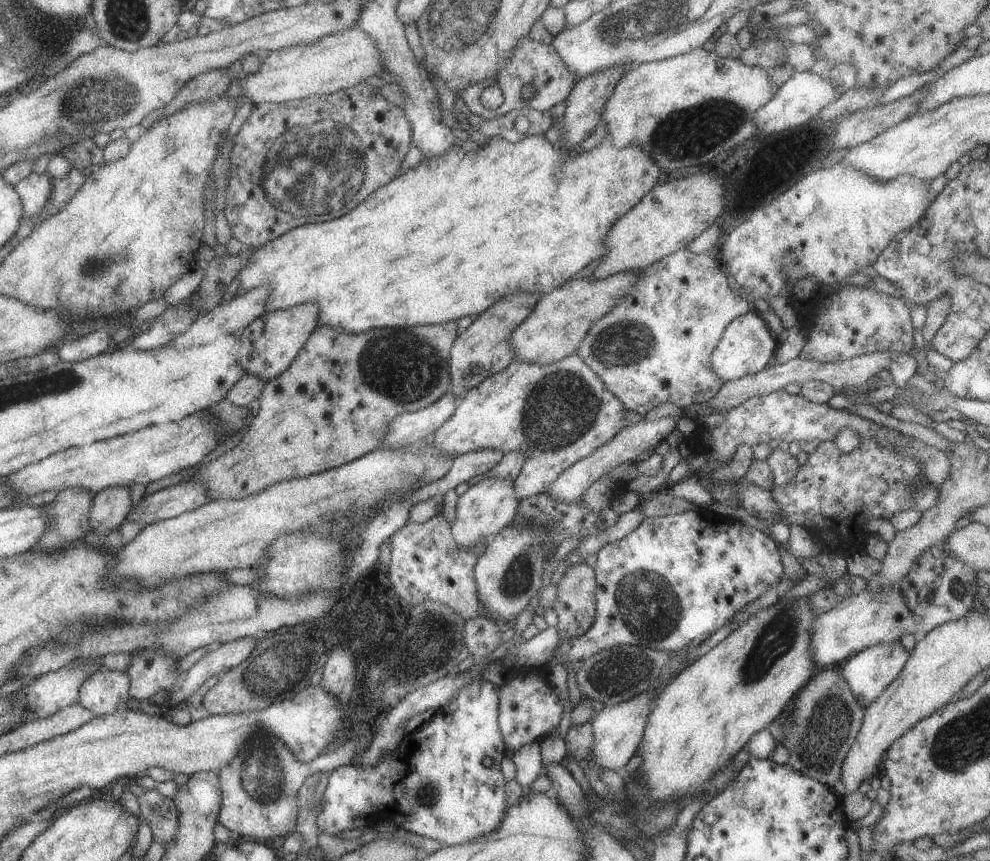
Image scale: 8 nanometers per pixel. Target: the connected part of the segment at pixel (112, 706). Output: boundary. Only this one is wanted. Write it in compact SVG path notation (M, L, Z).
M102 665L93 671L78 690L78 703L94 716L129 708L130 678L127 673Z

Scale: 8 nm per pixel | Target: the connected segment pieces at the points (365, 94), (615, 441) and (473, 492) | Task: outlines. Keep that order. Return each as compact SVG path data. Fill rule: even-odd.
M359 83L351 88L338 90L328 95L313 95L310 97L293 99L282 103L257 103L250 110L241 128L234 136L230 149L229 181L225 189L225 203L223 216L230 227L230 236L241 242L243 248L258 248L281 236L289 229L307 223L322 223L343 216L351 208L355 208L380 186L391 182L399 174L399 166L405 154L412 146L412 130L399 104L391 104L384 96L376 92L377 88L366 83Z
M664 416L654 421L639 421L637 424L621 427L615 436L612 436L605 444L596 448L591 454L575 461L569 468L566 468L552 483L545 492L554 499L564 503L572 503L582 497L582 492L601 475L607 474L619 464L633 464L639 458L650 453L667 434L675 430L679 417Z
M483 477L457 499L456 519L450 526L453 540L459 546L469 548L480 543L485 537L495 536L496 532L508 525L516 515L518 501L514 493L514 481Z

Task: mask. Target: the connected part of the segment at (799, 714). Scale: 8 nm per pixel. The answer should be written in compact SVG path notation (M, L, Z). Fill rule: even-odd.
M834 667L818 669L806 685L799 689L788 710L787 715L790 716L792 722L784 727L784 738L779 743L788 750L789 758L785 764L830 788L838 786L842 762L859 732L864 715L864 709L855 700L849 685L841 675L835 672Z

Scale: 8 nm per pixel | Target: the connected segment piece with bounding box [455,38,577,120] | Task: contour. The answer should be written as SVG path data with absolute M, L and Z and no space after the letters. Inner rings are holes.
M525 38L525 39L519 39L519 40L517 41L517 44L514 46L514 49L510 52L510 55L506 58L506 61L503 61L503 62L502 62L502 65L499 65L499 66L498 66L498 69L496 70L496 73L493 74L493 78L492 78L489 82L488 82L487 79L481 79L481 80L478 80L477 82L469 83L469 84L467 84L466 87L463 87L463 88L456 94L456 96L455 96L455 98L457 98L457 99L459 98L459 100L462 100L462 101L464 102L464 104L467 106L467 108L468 108L469 111L471 111L473 114L476 114L476 115L479 115L480 117L483 117L485 120L490 119L490 118L493 118L493 117L498 117L498 116L507 114L509 111L524 110L524 111L526 111L526 112L527 112L527 111L535 111L535 112L536 112L536 111L541 111L542 113L547 113L552 106L555 106L555 104L557 104L557 102L563 102L563 101L567 98L567 95L571 92L571 89L573 88L573 85L575 84L575 82L577 82L577 80L576 80L576 76L575 76L575 75L572 75L572 74L570 73L570 70L568 69L568 66L564 64L563 60L561 60L561 57L556 53L556 50L555 50L551 45L546 45L546 44L543 44L543 43L540 43L540 42L537 42L537 41L534 41L534 40L531 40L531 39L529 39L529 38ZM489 82L492 83L492 84L495 84L498 88L501 89L502 96L503 96L503 98L504 98L502 104L501 104L498 108L495 108L494 110L493 110L493 109L484 108L484 107L479 103L479 95L481 94L481 91L486 87L486 85L487 85ZM526 84L528 84L529 86L532 86L532 87L533 87L533 90L534 90L533 96L531 96L531 98L529 98L529 99L525 99L525 98L523 98L523 96L521 96L521 88L523 88L523 86L525 86Z

